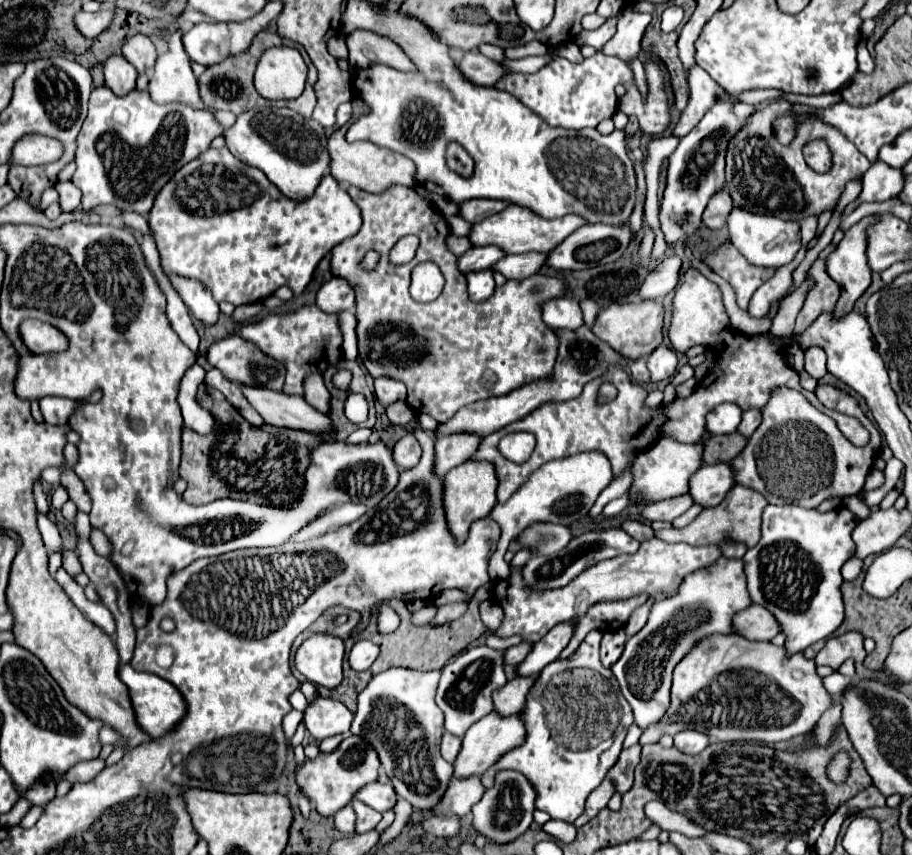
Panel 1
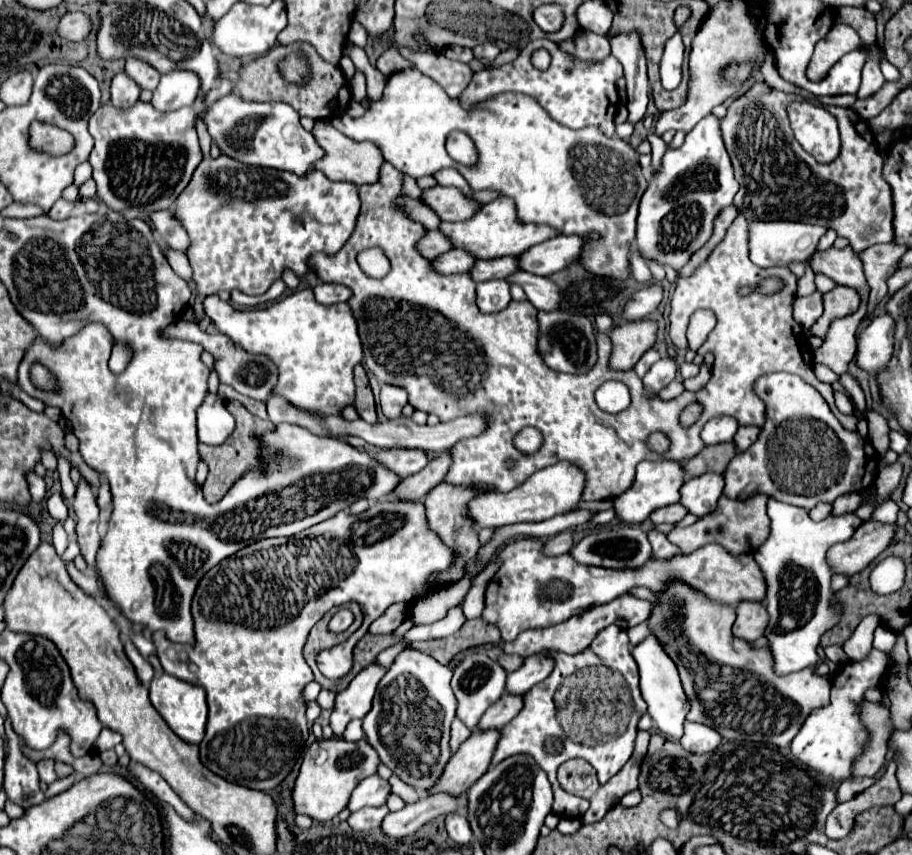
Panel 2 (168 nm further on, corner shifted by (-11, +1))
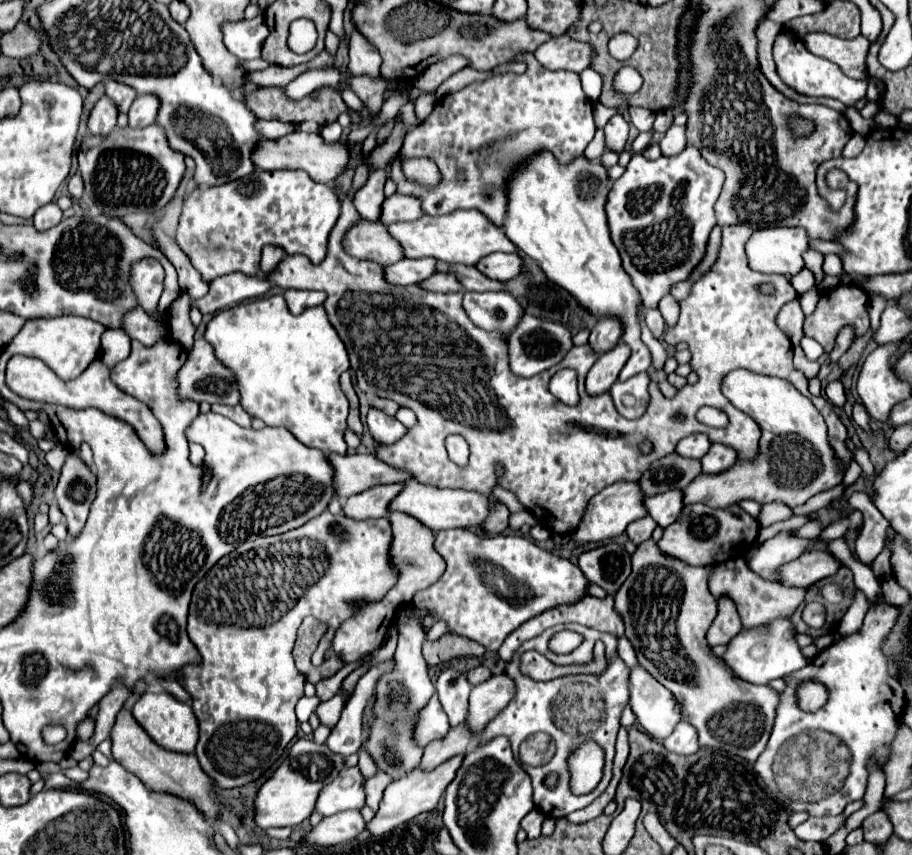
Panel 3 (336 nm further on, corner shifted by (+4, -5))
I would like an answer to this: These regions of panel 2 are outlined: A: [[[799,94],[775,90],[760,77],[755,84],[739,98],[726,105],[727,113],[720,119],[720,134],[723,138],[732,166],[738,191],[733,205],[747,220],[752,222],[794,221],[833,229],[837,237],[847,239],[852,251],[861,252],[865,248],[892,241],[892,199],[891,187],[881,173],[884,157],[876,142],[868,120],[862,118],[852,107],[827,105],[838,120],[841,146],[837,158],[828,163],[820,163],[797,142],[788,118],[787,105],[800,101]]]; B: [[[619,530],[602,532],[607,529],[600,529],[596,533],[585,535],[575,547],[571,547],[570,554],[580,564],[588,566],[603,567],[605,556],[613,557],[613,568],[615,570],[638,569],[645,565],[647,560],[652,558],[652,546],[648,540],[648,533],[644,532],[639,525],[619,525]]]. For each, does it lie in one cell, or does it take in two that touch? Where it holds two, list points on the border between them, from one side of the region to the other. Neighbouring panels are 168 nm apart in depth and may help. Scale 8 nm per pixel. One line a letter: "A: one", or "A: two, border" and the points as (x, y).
A: one
B: one

